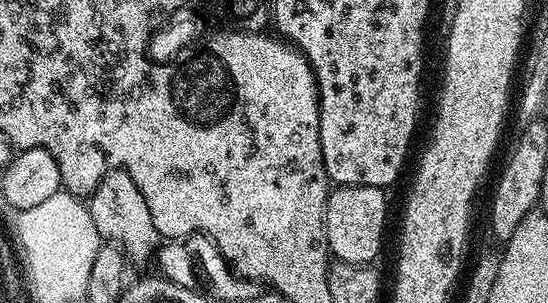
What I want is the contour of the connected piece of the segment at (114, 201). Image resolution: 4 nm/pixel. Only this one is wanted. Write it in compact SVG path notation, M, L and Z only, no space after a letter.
M115 170L96 186L96 190L88 197L88 207L92 214L92 222L96 222L96 230L103 241L112 243L124 250L129 263L142 264L151 259L160 247L160 237L152 222L152 214L148 214L148 202L140 190L136 190L136 182L127 172Z

